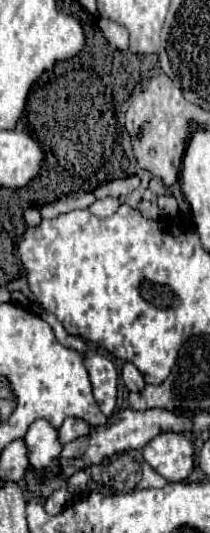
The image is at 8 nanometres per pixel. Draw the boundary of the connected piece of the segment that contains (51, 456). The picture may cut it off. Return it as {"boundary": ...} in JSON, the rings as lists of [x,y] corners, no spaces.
{"boundary":[[[38,420],[30,426],[24,436],[28,446],[30,464],[40,472],[46,470],[62,452],[62,444],[58,440],[58,430],[48,420]]]}

